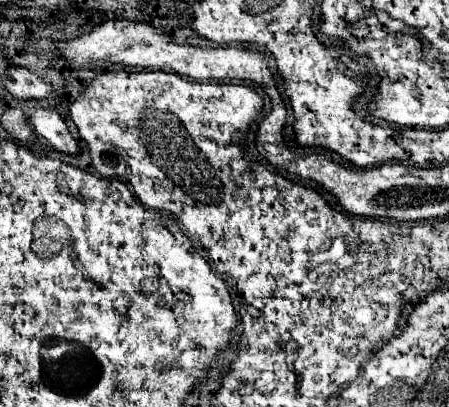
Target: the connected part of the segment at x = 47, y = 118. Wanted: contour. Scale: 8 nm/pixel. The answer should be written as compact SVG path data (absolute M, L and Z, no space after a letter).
M40 108L29 118L29 122L32 123L37 134L45 138L58 152L68 152L68 154L78 152L76 140L72 138L66 122L56 110Z

